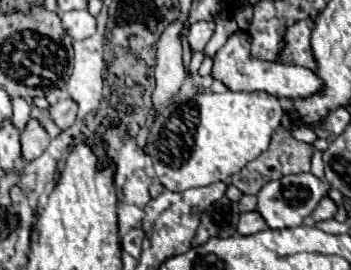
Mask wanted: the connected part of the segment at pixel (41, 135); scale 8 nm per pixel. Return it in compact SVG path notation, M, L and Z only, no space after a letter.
M31 119L21 133L21 155L25 161L37 159L49 145L49 135L47 131L39 125L37 119Z

